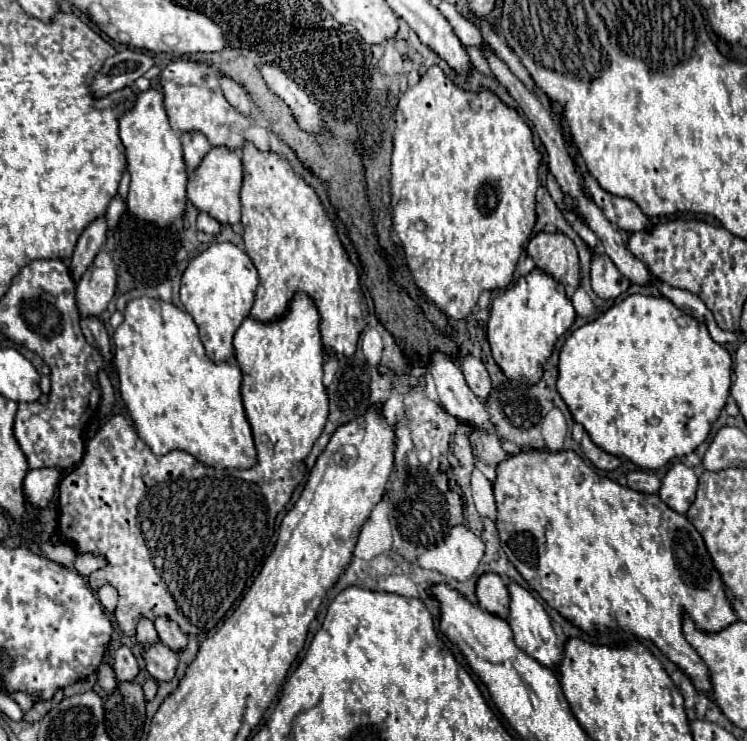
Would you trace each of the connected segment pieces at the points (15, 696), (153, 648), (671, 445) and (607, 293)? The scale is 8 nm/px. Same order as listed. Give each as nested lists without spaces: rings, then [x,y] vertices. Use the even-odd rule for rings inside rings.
[[[13,692],[13,694],[9,694],[9,697],[19,704],[23,712],[30,710],[34,704],[32,696],[25,694],[25,692]]]
[[[155,642],[151,646],[145,646],[145,668],[155,680],[171,680],[175,676],[175,668],[179,664],[177,652],[173,652],[163,642]]]
[[[633,294],[627,296],[621,302],[615,302],[607,312],[603,312],[601,316],[597,316],[593,322],[587,322],[585,326],[577,328],[563,344],[561,352],[559,352],[559,378],[557,378],[557,392],[561,394],[563,402],[567,404],[571,416],[575,422],[579,422],[587,434],[591,436],[591,440],[603,448],[605,452],[611,452],[615,456],[625,456],[627,460],[631,460],[633,464],[637,464],[643,470],[657,470],[667,466],[673,458],[681,458],[691,454],[701,442],[705,442],[709,430],[711,430],[711,420],[717,420],[721,408],[725,406],[725,400],[729,396],[729,386],[731,386],[731,356],[729,352],[719,346],[717,342],[711,340],[707,326],[699,324],[695,318],[691,318],[689,314],[681,312],[677,306],[673,306],[667,298],[653,298],[653,296],[641,296],[641,294]]]
[[[591,250],[591,288],[603,300],[615,300],[627,292],[631,282],[617,270],[605,252]]]

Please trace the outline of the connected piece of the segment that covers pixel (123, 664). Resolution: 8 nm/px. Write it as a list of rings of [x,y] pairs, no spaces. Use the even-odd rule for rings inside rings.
[[[121,646],[115,656],[113,656],[113,670],[117,680],[133,680],[139,674],[139,666],[135,656],[131,654],[131,650],[127,646]]]

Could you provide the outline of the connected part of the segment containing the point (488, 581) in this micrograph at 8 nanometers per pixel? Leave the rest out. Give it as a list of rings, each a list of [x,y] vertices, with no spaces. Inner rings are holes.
[[[483,574],[477,582],[477,598],[479,598],[479,608],[499,618],[507,618],[511,594],[501,576]]]

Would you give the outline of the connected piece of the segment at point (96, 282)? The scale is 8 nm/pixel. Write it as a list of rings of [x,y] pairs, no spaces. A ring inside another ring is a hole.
[[[101,250],[77,284],[77,306],[83,316],[99,316],[111,302],[117,286],[117,266],[107,250]]]

